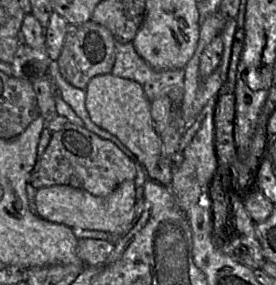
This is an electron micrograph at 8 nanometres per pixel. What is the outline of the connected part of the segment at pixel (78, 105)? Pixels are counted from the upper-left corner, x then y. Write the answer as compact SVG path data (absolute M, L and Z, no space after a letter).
M56 60L50 61L49 74L52 78L52 82L58 88L59 94L63 101L67 103L74 110L76 115L83 121L83 127L97 134L99 137L111 141L117 145L131 160L137 162L135 156L121 143L116 136L98 127L91 121L85 106L85 90L72 86L64 79L60 73Z

